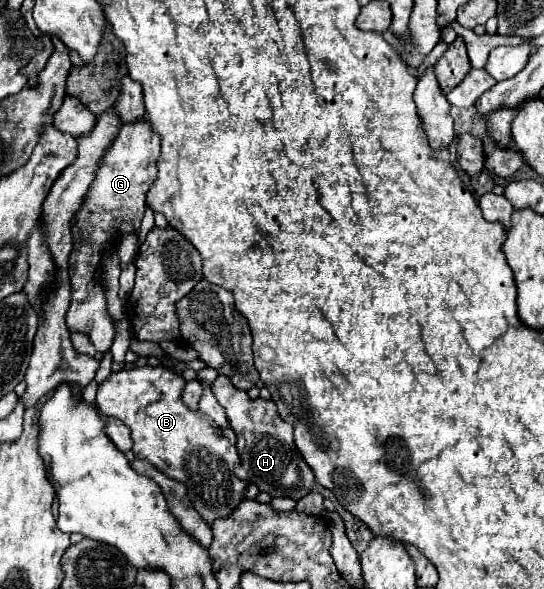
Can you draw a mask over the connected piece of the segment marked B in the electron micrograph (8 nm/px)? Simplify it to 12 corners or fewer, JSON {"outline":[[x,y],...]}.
{"outline":[[112,373],[96,405],[212,525],[244,499],[236,447],[182,375]]}

